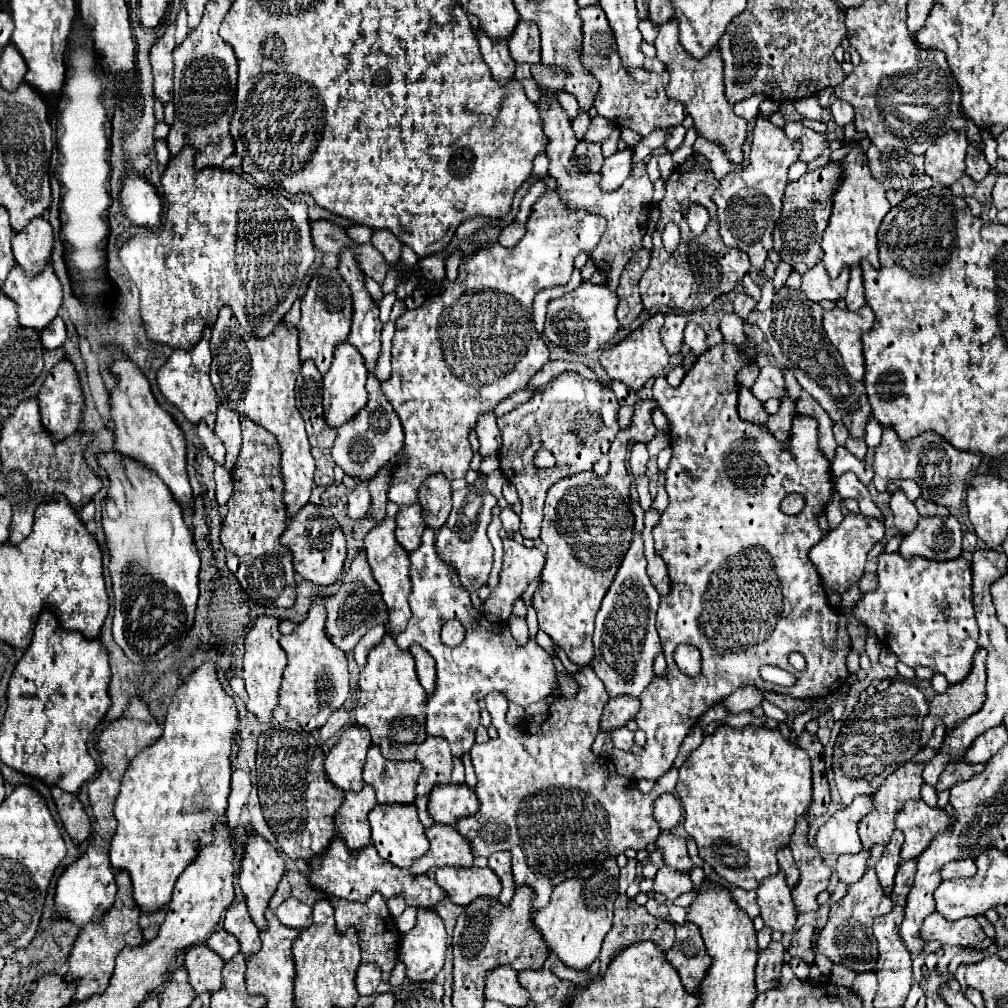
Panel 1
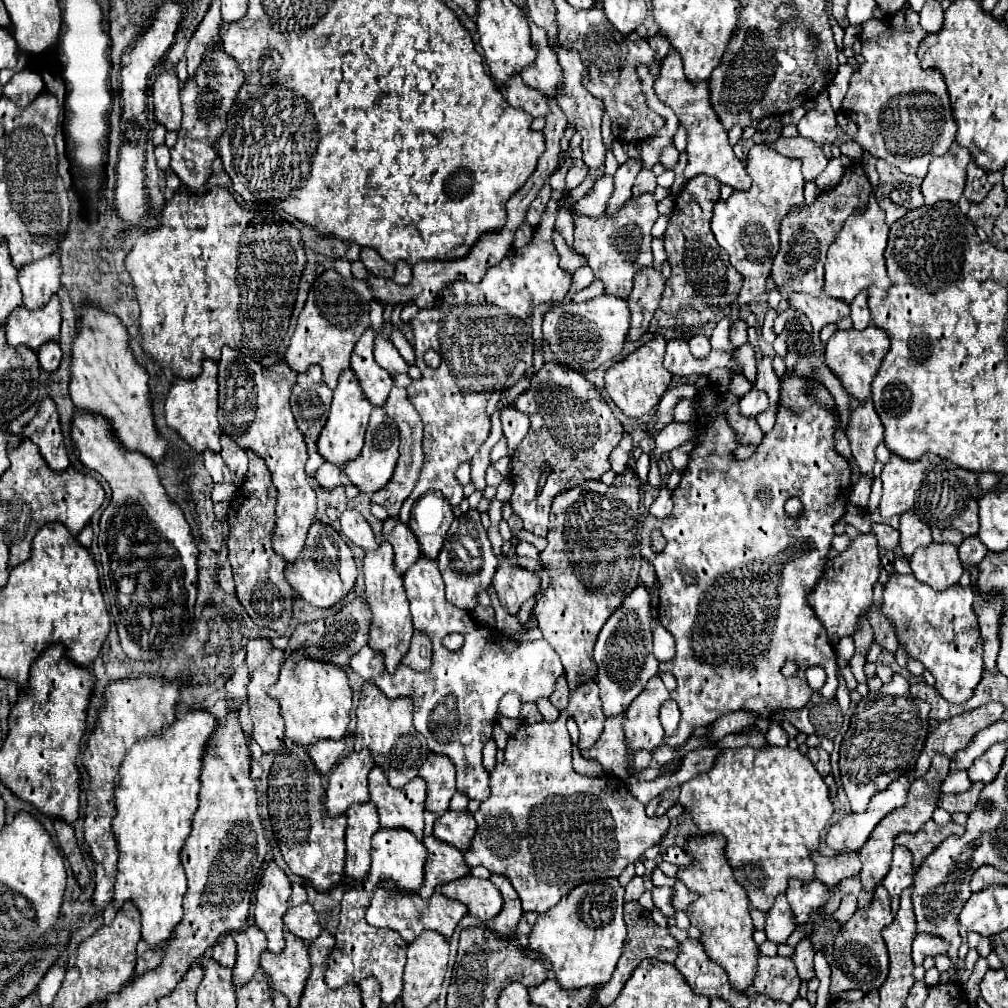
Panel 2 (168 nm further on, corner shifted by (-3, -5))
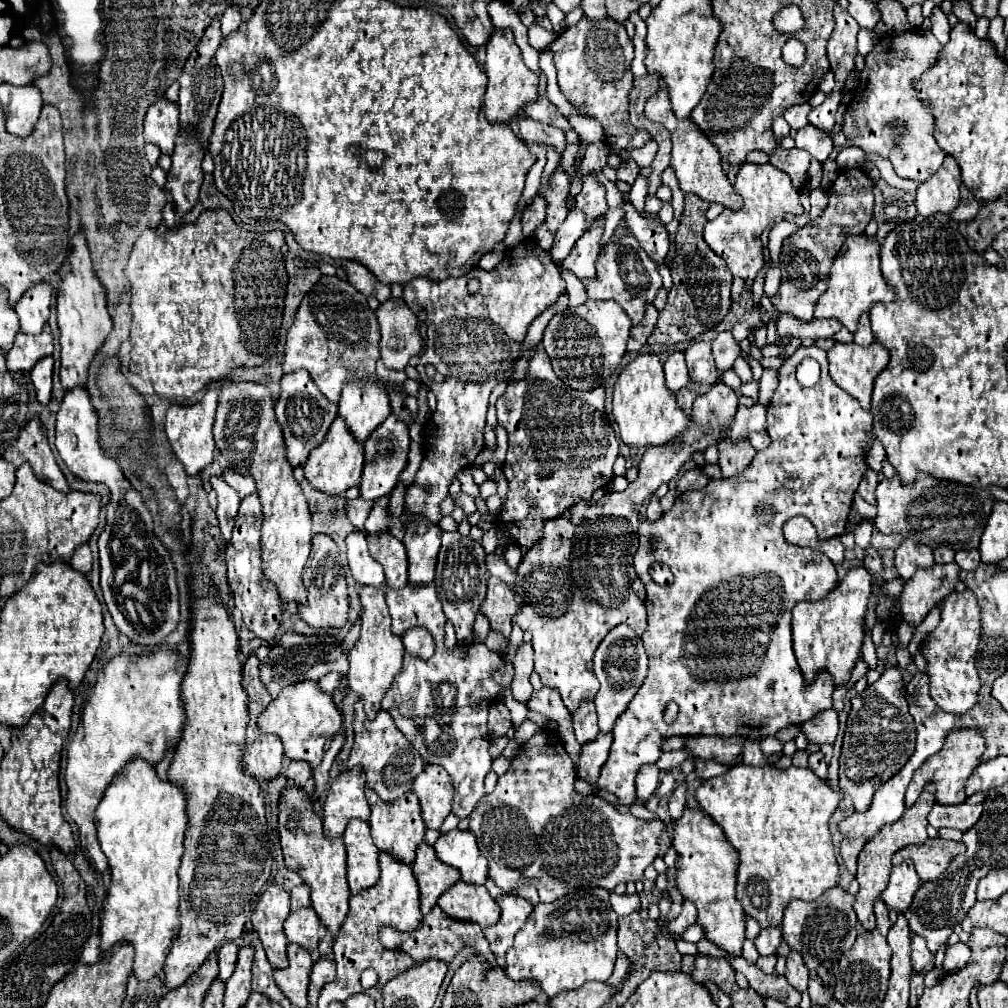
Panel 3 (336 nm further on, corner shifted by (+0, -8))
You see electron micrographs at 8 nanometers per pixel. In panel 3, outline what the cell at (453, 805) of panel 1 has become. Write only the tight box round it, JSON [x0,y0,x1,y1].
[435,828,487,884]

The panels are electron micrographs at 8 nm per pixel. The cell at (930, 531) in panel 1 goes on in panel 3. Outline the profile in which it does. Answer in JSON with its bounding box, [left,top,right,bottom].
[899,562,959,626]

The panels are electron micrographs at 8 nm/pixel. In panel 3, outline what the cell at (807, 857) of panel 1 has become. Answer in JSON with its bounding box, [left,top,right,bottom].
[841,840,867,874]

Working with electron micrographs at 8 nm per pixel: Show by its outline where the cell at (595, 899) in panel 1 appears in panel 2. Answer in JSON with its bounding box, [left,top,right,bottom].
[526,879,626,989]

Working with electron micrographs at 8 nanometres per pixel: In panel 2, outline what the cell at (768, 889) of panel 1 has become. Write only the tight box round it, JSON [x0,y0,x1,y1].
[764,895,796,943]

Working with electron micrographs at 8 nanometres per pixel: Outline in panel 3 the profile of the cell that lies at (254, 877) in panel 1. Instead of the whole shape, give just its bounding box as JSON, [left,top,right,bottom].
[251,884,289,968]

